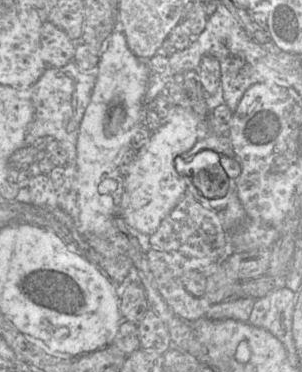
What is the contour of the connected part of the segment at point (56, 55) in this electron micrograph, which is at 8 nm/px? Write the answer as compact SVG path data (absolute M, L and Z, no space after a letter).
M48 20L42 24L41 43L46 67L63 67L73 61L76 42Z

